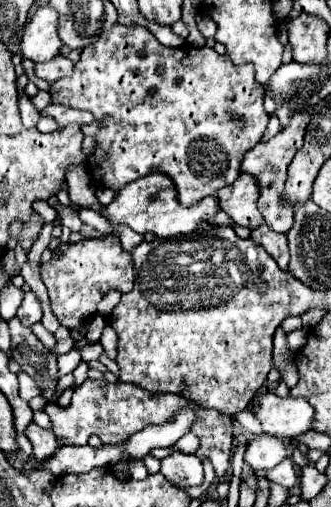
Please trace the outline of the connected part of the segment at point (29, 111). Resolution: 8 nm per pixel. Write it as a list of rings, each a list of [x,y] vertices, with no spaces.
[[[27,93],[21,95],[19,99],[19,111],[21,111],[21,121],[25,127],[35,127],[39,121],[39,109],[33,105],[31,97]]]

